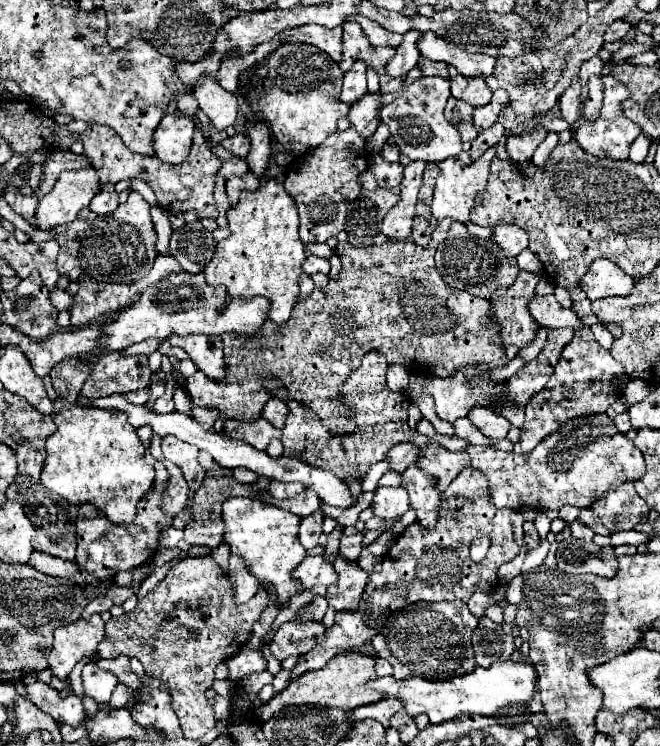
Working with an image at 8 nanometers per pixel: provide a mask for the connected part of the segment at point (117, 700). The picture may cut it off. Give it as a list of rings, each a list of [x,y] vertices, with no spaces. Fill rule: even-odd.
[[[118,684],[116,688],[114,688],[114,692],[112,692],[112,698],[110,698],[110,708],[120,708],[122,704],[126,704],[128,700],[130,700],[130,696],[132,696],[132,690],[128,688],[128,686],[124,686],[124,684]]]

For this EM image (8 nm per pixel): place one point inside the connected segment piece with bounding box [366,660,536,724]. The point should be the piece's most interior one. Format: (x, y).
(486, 691)

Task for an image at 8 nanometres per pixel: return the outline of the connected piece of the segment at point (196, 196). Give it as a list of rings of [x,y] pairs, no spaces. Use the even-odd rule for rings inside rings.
[[[90,124],[86,132],[80,136],[84,144],[84,156],[90,160],[90,164],[98,170],[100,184],[116,184],[118,180],[128,178],[140,178],[144,180],[156,194],[162,208],[170,210],[196,210],[198,218],[216,218],[218,210],[212,198],[212,186],[216,180],[216,174],[222,166],[222,162],[206,148],[204,136],[196,130],[194,132],[194,144],[188,154],[188,160],[184,164],[166,164],[156,156],[142,156],[136,152],[130,152],[120,136],[116,136],[112,130],[104,128],[102,124]]]

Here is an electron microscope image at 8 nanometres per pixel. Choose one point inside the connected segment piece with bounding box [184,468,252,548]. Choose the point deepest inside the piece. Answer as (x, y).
(204, 530)

